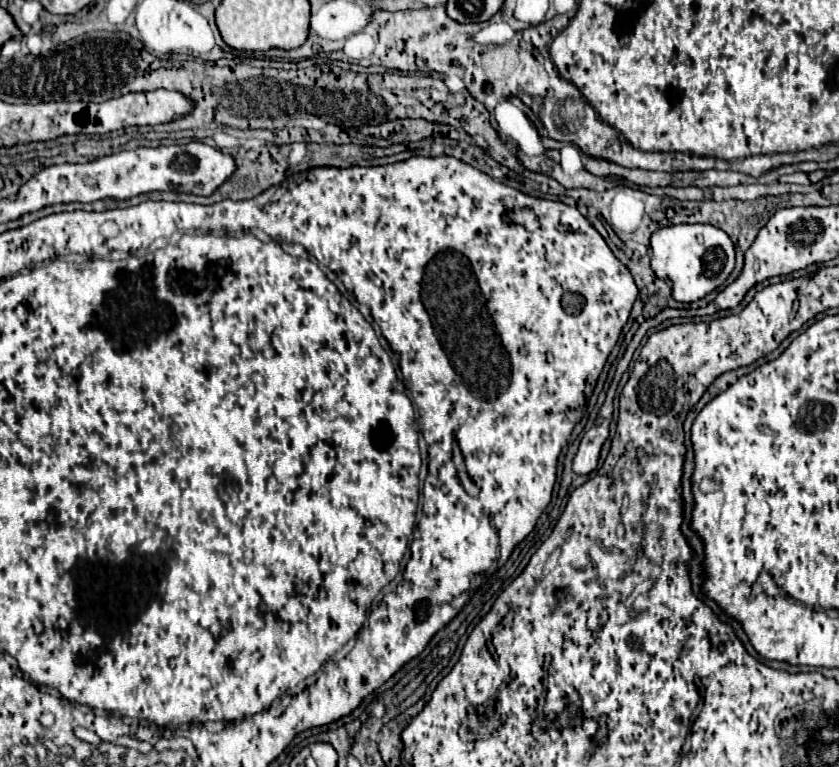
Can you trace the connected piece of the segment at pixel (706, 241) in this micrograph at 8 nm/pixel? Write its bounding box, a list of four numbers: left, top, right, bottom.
[651,224,735,302]

